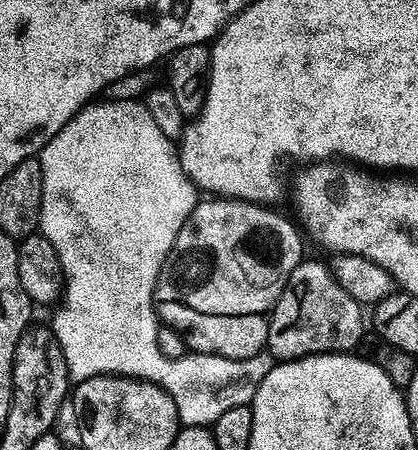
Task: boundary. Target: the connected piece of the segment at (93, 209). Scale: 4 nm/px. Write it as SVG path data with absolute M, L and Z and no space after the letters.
M98 100L83 106L80 113L48 140L40 152L40 161L40 233L52 244L64 279L52 329L71 379L80 383L101 374L113 374L151 382L172 396L182 426L210 428L228 408L250 406L256 388L260 388L264 376L276 364L269 353L225 358L219 354L187 352L179 358L169 358L160 352L160 344L156 344L160 319L154 289L164 260L180 228L184 228L184 220L188 220L192 208L200 201L200 194L178 163L175 143L160 132L145 101Z

